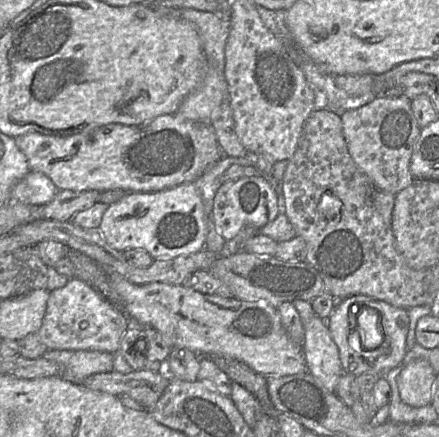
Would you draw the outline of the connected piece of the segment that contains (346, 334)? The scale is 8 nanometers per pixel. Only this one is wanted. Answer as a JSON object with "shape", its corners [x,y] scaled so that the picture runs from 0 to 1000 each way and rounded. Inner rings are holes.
{"shape":[[[809,675],[790,680],[784,686],[770,686],[754,721],[743,732],[743,741],[752,757],[756,778],[770,796],[781,854],[795,854],[809,863],[827,854],[872,858],[882,849],[904,840],[916,828],[927,805],[927,764],[934,741],[927,707],[902,703],[877,689],[834,675]],[[806,696],[845,705],[861,716],[868,751],[872,751],[879,769],[879,778],[866,799],[854,803],[825,801],[813,748],[809,748],[804,757],[797,757],[795,716],[800,700]]]}

